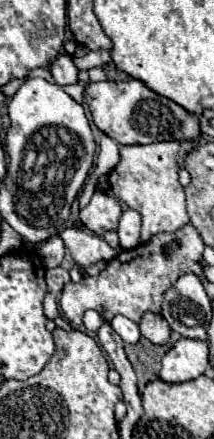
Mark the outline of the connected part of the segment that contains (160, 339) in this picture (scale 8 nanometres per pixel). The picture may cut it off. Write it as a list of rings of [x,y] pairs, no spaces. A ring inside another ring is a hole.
[[[146,313],[146,315],[142,317],[142,321],[140,321],[140,331],[142,331],[142,335],[144,335],[148,341],[152,341],[152,343],[156,343],[156,345],[168,343],[170,333],[172,333],[172,329],[170,329],[170,325],[164,321],[164,317],[160,317],[160,315],[156,315],[156,313]]]

